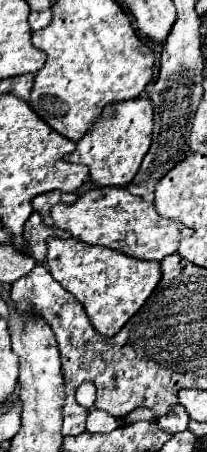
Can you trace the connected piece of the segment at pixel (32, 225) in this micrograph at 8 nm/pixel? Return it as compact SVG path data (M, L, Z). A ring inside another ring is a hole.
M34 212L28 222L24 224L24 240L26 240L26 254L32 256L36 262L44 262L46 258L46 238L58 236L68 238L70 234L64 230L54 230L52 226L46 226L38 212Z

